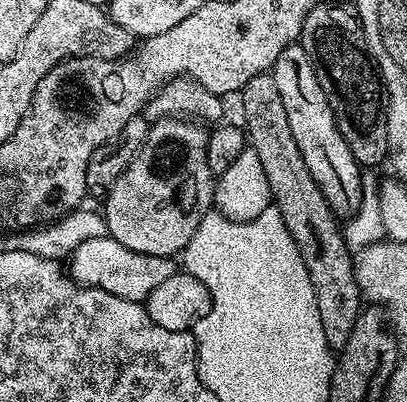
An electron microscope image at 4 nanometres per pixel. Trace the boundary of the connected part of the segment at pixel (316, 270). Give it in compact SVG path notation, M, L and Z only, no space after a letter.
M273 73L252 76L248 84L240 92L242 98L242 118L249 149L260 156L260 168L264 168L264 176L268 176L268 188L272 205L280 212L284 220L284 228L292 236L300 256L304 260L304 268L308 268L308 276L312 280L312 288L316 296L316 308L320 312L320 325L324 327L324 340L328 340L331 351L341 352L348 344L348 336L352 336L352 328L356 328L358 313L364 309L364 299L358 291L358 281L354 278L354 264L351 251L348 249L343 231L338 226L336 215L320 192L316 180L312 180L312 172L308 172L308 164L304 164L304 156L300 156L300 148L296 148L296 140L292 140L292 128L288 128L288 112L284 112L284 100L280 100L280 92L276 88Z

